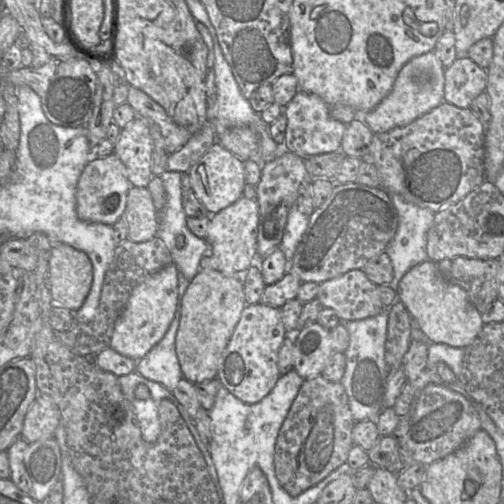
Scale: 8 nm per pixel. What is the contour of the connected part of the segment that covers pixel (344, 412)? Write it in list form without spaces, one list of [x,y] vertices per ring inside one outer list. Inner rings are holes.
[[[322,375],[304,379],[276,441],[275,473],[282,488],[296,497],[347,463],[354,445],[354,424],[347,393],[340,382],[331,382]]]

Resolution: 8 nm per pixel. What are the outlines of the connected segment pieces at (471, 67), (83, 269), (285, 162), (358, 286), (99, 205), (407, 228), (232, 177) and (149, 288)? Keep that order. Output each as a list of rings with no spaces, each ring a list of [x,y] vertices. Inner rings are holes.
[[[458,56],[445,68],[444,101],[459,108],[469,108],[471,102],[485,92],[487,71],[468,56]]]
[[[52,243],[49,260],[49,282],[52,300],[76,312],[91,289],[93,268],[88,255],[62,243]]]
[[[286,151],[281,156],[262,165],[261,178],[256,185],[256,200],[259,206],[257,235],[257,254],[259,256],[266,256],[269,252],[279,248],[288,212],[296,204],[299,186],[304,181],[313,180],[305,168],[304,158]]]
[[[360,269],[320,283],[316,298],[323,307],[335,310],[342,321],[373,317],[384,309],[378,286]]]
[[[115,154],[104,158],[93,155],[84,167],[76,187],[78,218],[87,222],[112,226],[120,218],[123,218],[130,187],[125,167]]]
[[[388,192],[399,217],[398,229],[387,245],[385,252],[391,259],[394,279],[390,285],[397,291],[397,284],[412,267],[428,259],[426,244],[427,232],[431,227],[435,213],[407,202],[394,192]]]
[[[216,141],[189,169],[191,189],[210,215],[218,213],[243,196],[246,184],[243,162]]]
[[[171,263],[147,277],[131,292],[114,327],[110,348],[136,361],[142,359],[165,335],[176,312],[178,269]]]

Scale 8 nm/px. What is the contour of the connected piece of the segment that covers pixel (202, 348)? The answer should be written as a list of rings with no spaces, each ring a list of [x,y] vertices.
[[[200,269],[191,280],[183,298],[176,333],[176,354],[183,378],[197,384],[217,378],[219,361],[246,306],[242,276],[226,276],[213,269]]]

